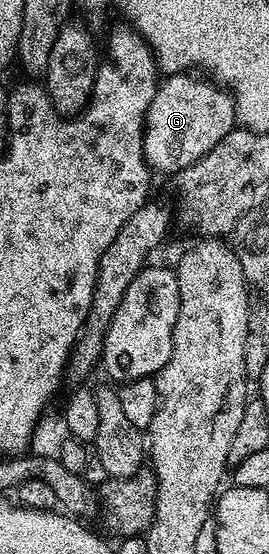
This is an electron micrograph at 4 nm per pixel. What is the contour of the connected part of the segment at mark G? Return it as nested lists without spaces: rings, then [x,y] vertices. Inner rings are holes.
[[[178,72],[165,75],[157,83],[156,93],[150,102],[150,110],[144,119],[144,157],[149,169],[153,173],[181,172],[206,154],[210,154],[210,150],[214,150],[214,146],[218,146],[218,142],[222,142],[222,138],[226,138],[226,134],[230,134],[237,124],[236,104],[232,101],[232,93],[221,85],[200,74]]]

